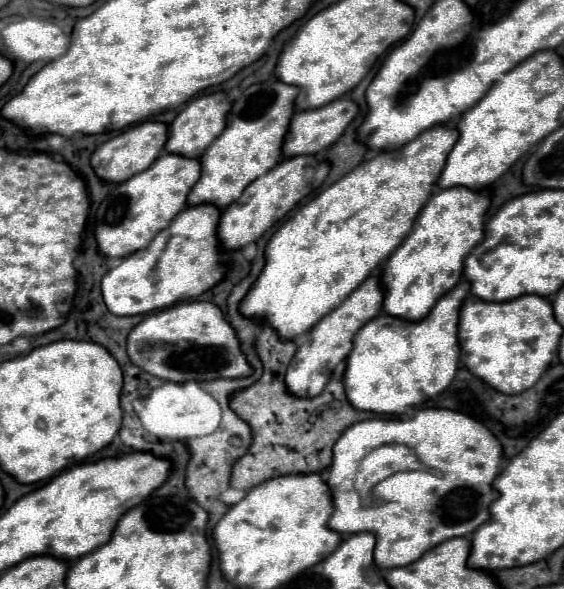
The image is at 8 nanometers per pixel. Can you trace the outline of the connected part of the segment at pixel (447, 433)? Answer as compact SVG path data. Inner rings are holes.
M425 408L411 418L357 422L343 432L333 450L333 468L327 484L333 492L335 512L329 518L329 528L339 534L373 532L377 538L375 564L383 570L407 566L437 544L457 536L471 536L487 522L489 504L499 498L499 492L491 484L499 474L501 458L503 446L489 428L471 416L447 408ZM383 444L409 446L429 470L397 472L389 476L373 490L377 500L383 498L383 506L369 506L355 490L355 476L361 460ZM409 508L415 512L409 512Z

